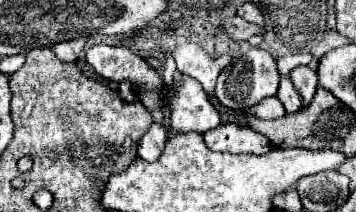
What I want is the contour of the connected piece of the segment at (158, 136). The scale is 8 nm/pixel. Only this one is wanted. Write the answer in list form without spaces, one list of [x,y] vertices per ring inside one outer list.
[[[154,122],[138,142],[138,156],[146,162],[156,162],[164,150],[164,144],[166,144],[166,130],[158,122]]]

